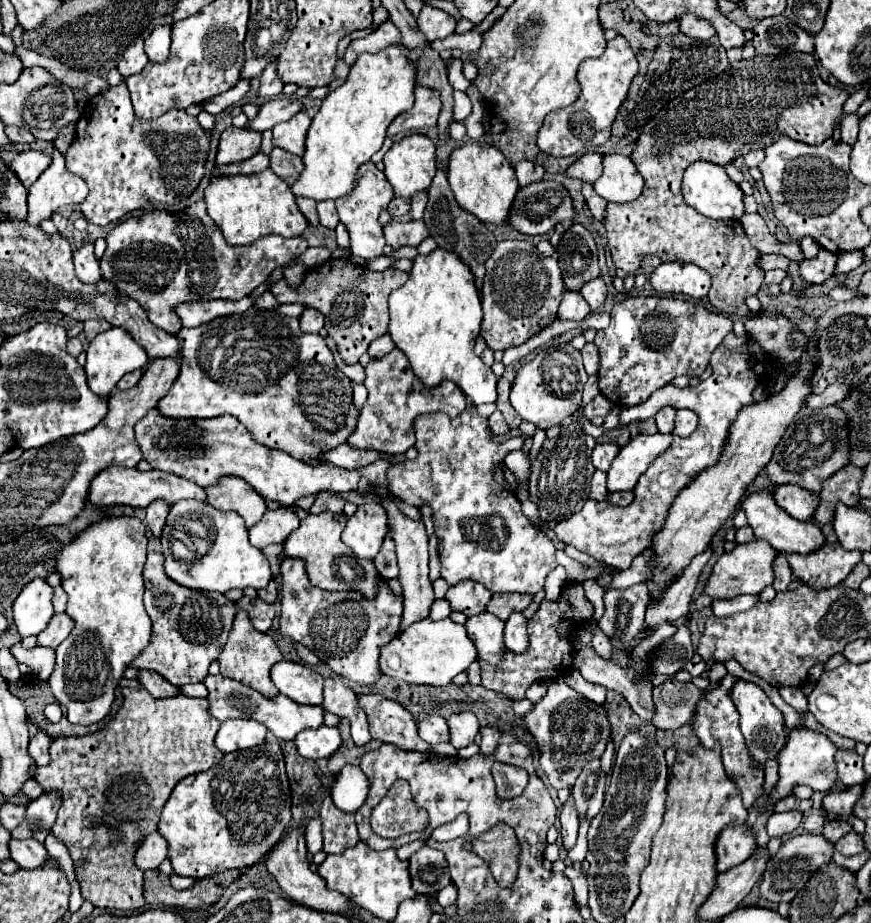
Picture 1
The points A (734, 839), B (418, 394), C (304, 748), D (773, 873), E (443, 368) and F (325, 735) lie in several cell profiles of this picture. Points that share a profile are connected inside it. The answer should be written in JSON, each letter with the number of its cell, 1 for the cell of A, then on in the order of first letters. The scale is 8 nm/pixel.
{"A":1,"B":2,"C":3,"D":4,"E":5,"F":3}

